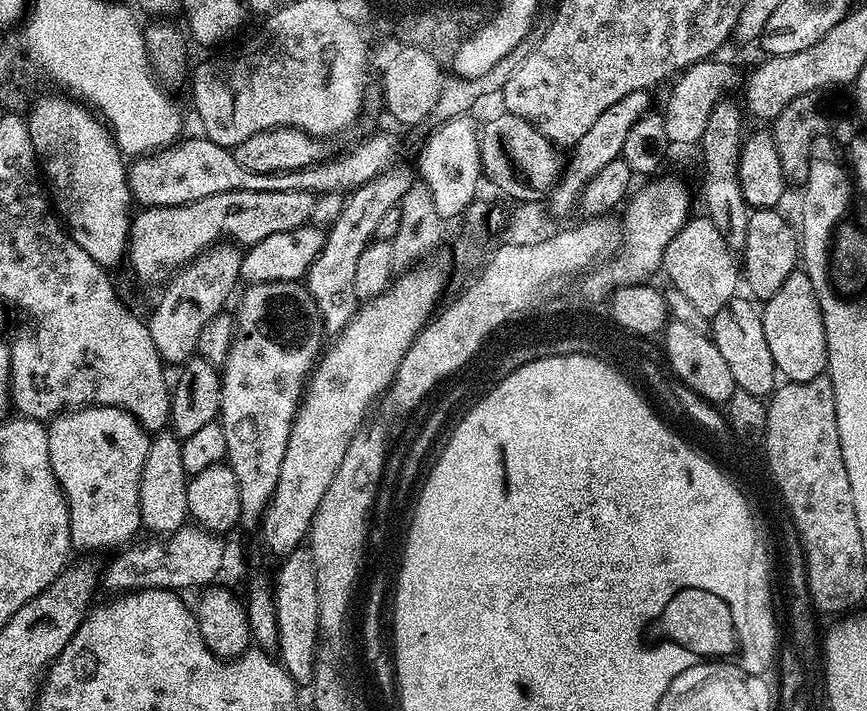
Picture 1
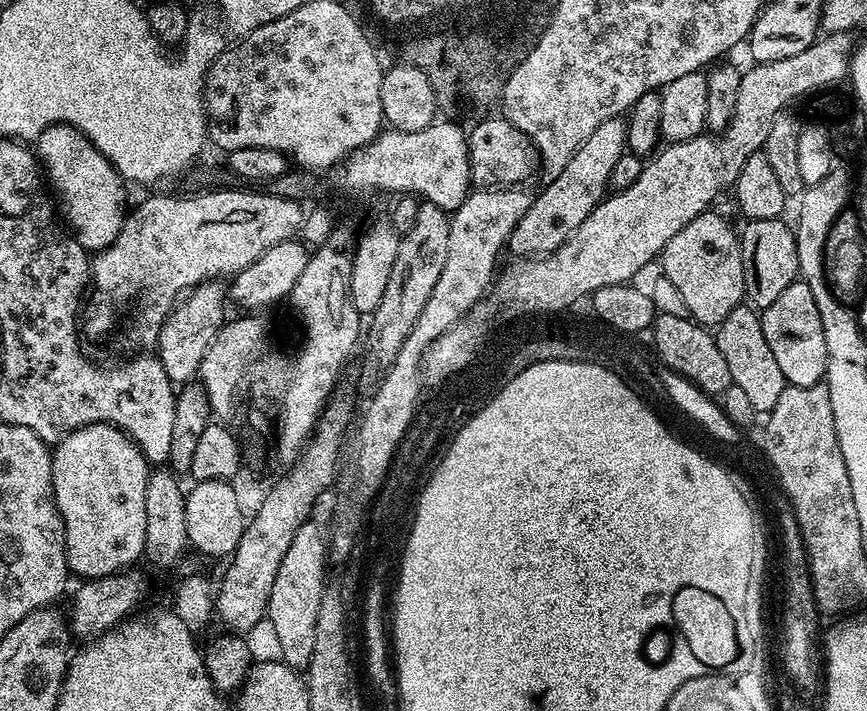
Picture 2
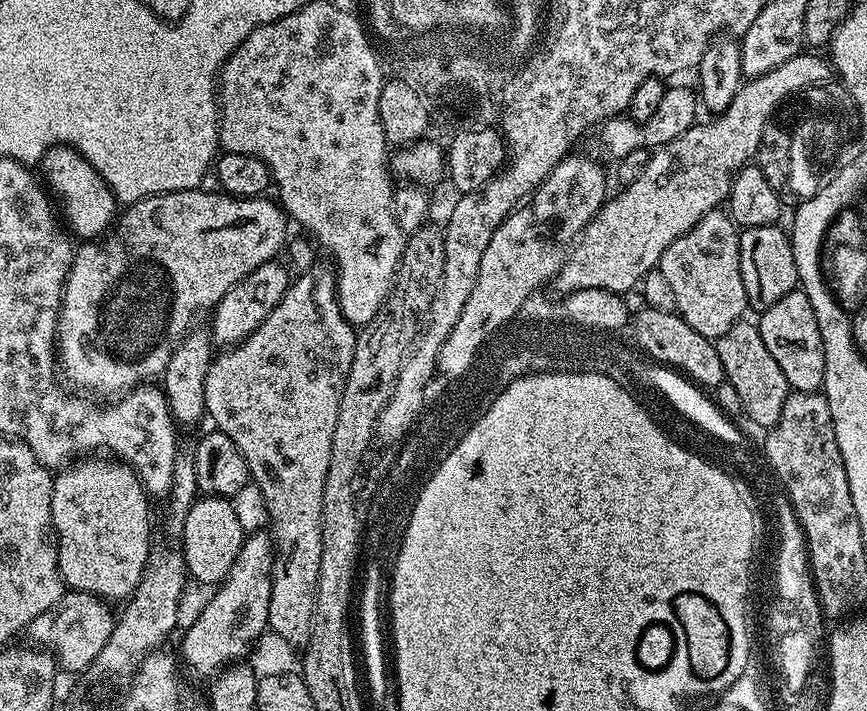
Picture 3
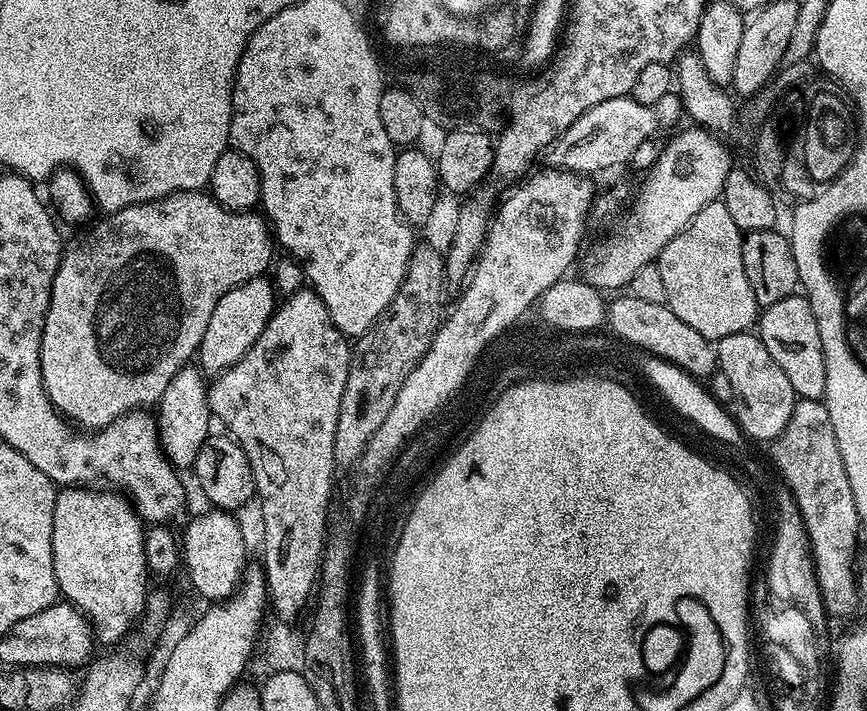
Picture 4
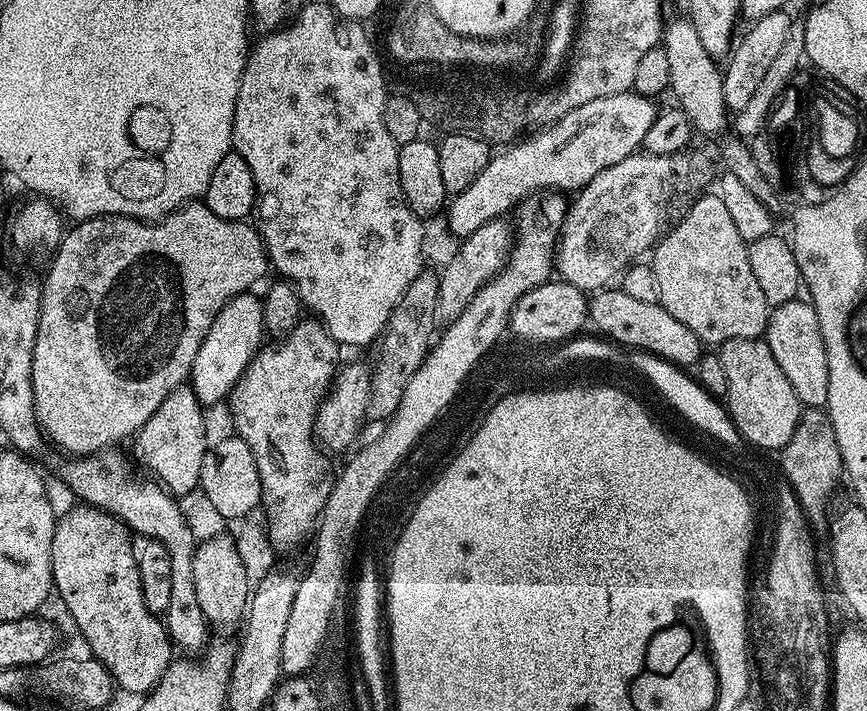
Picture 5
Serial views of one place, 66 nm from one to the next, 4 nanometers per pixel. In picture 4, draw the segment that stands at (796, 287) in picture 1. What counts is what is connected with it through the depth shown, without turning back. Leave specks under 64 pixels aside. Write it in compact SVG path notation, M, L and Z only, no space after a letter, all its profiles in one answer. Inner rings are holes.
M797 294L774 302L758 316L758 335L774 362L782 366L790 386L794 386L801 400L823 400L826 390L826 362L822 350L822 338L818 338L818 322L807 296Z

